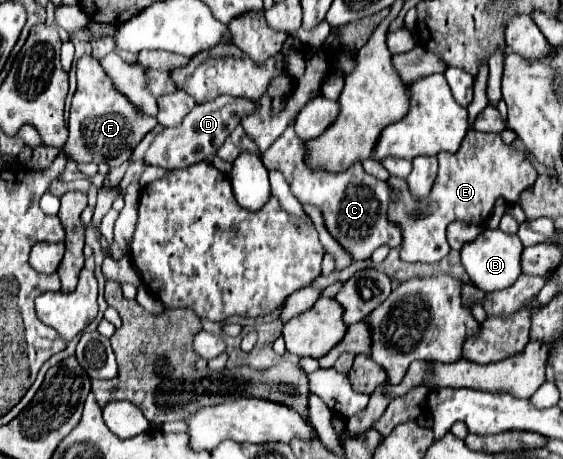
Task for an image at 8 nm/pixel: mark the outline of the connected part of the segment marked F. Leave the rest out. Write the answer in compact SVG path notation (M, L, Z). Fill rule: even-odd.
M83 56L77 62L77 92L73 96L71 108L75 108L75 124L71 124L69 140L65 142L63 148L37 146L37 130L33 126L23 126L23 130L19 130L19 136L33 152L33 156L25 164L29 172L45 170L59 152L63 152L69 160L75 162L95 162L95 164L109 162L111 158L127 150L133 150L141 142L141 138L157 126L155 118L141 116L137 108L127 100L127 96L113 86L111 78L105 74L99 60L93 56Z

